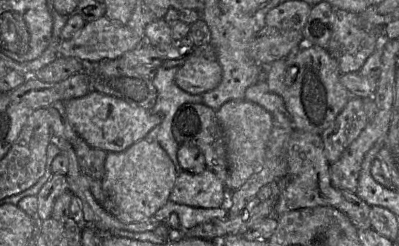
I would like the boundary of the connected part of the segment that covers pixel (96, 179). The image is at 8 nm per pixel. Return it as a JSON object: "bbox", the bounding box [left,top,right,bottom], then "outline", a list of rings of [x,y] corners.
{"bbox":[74,136,107,206],"outline":[[[79,136],[74,140],[74,150],[81,168],[86,176],[91,192],[102,206],[106,200],[106,193],[102,188],[102,181],[105,173],[105,161],[107,152],[96,149]]]}

